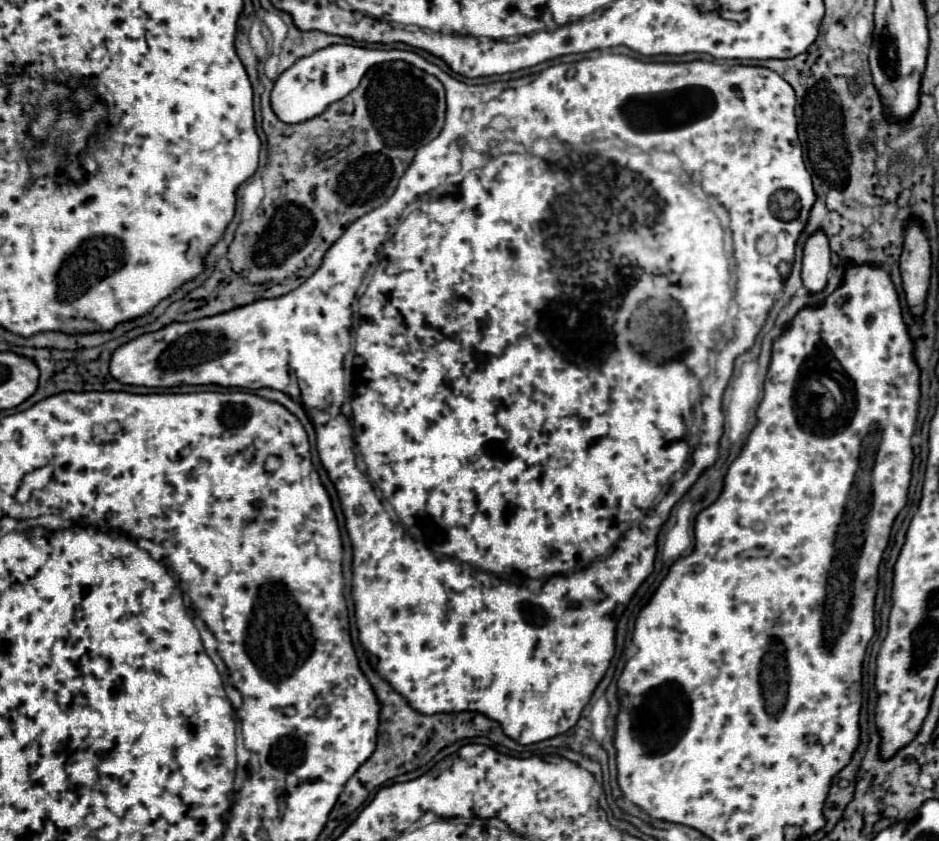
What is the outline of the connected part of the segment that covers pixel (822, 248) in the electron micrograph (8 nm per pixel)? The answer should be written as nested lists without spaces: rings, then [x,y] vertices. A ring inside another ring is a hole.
[[[813,233],[803,247],[803,285],[807,291],[817,293],[827,283],[829,273],[829,245],[823,233]]]

